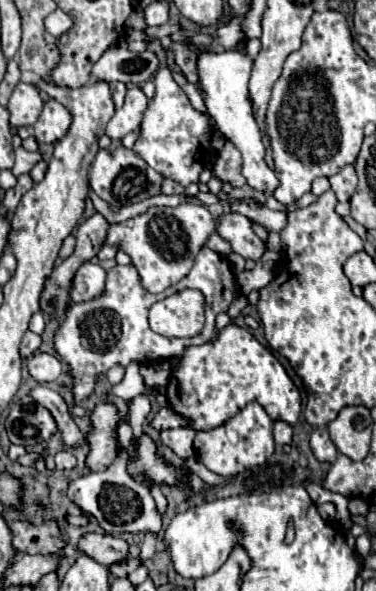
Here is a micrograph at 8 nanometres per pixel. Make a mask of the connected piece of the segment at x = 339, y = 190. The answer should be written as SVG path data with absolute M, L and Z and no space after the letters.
M349 164L347 168L343 168L339 174L329 178L331 182L331 190L337 194L339 202L349 202L349 198L353 196L355 188L357 188L357 176L355 176L355 168Z

